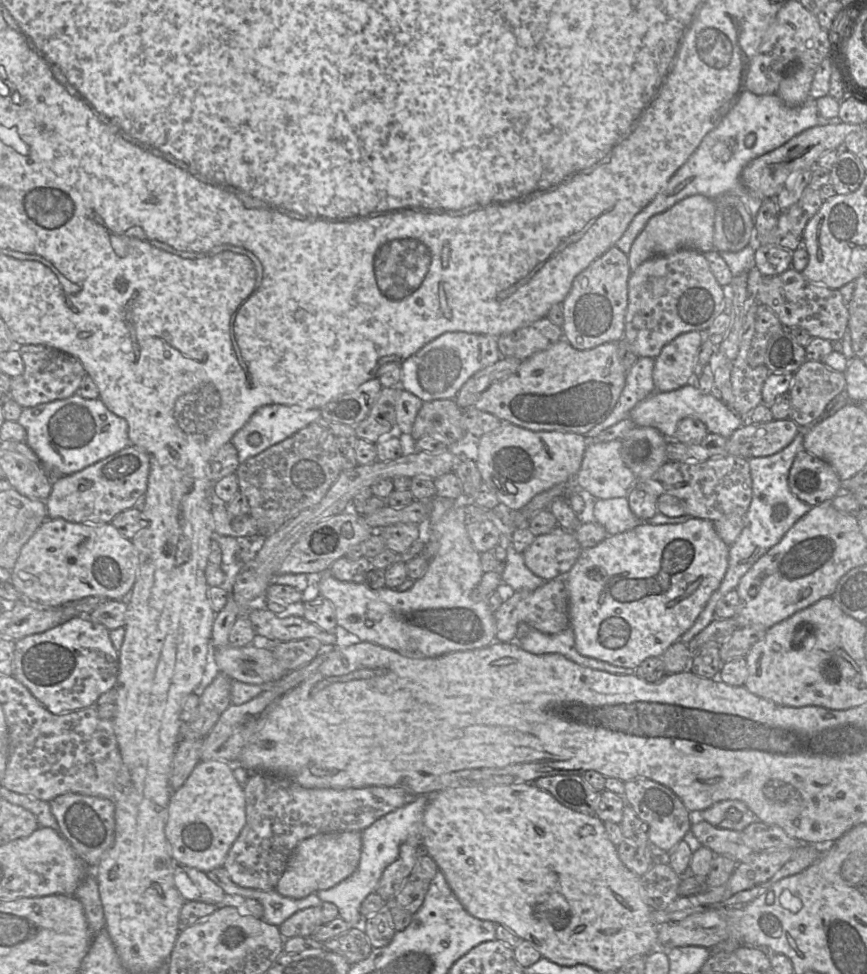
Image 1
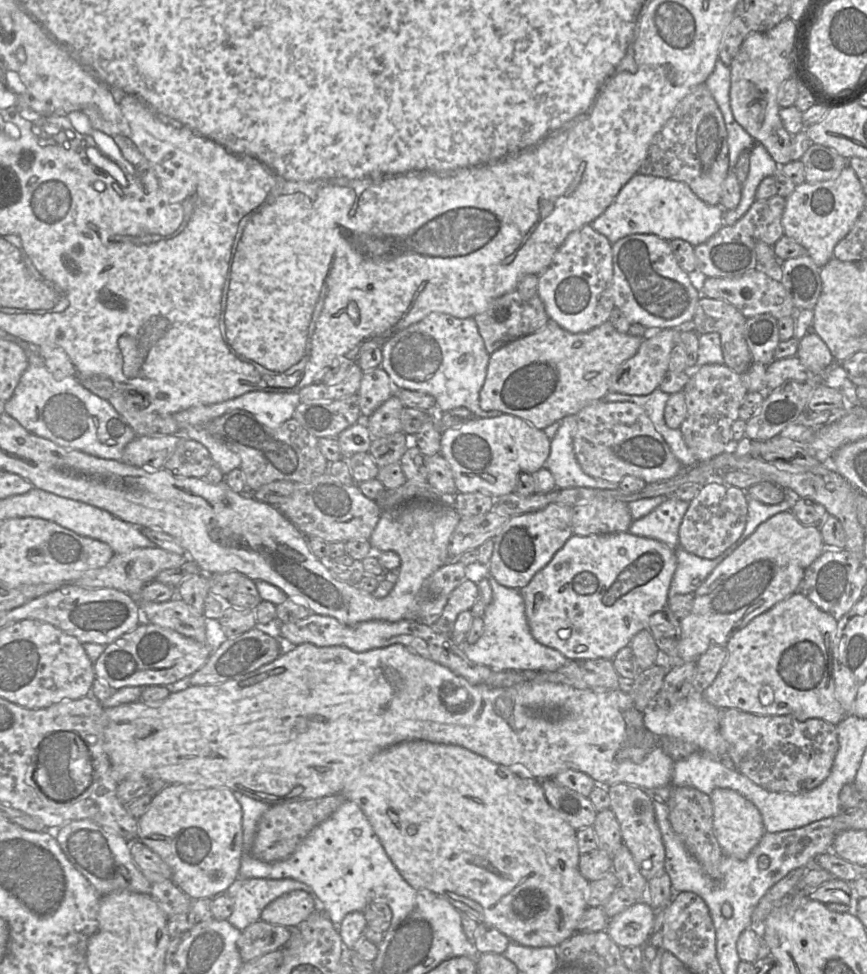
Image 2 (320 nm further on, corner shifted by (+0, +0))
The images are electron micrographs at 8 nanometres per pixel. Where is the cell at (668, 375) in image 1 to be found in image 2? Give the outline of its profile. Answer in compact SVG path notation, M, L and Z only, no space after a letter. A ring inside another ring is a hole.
M663 329L650 333L648 338L643 338L638 352L626 362L611 377L609 392L618 392L629 395L648 395L659 388L665 374L669 371L670 353L673 347L679 343L679 332L681 329Z

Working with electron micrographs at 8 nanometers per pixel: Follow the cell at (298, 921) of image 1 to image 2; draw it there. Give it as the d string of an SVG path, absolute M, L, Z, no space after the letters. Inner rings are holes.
M295 890L269 903L262 911L260 920L288 927L297 927L318 908L315 896Z

